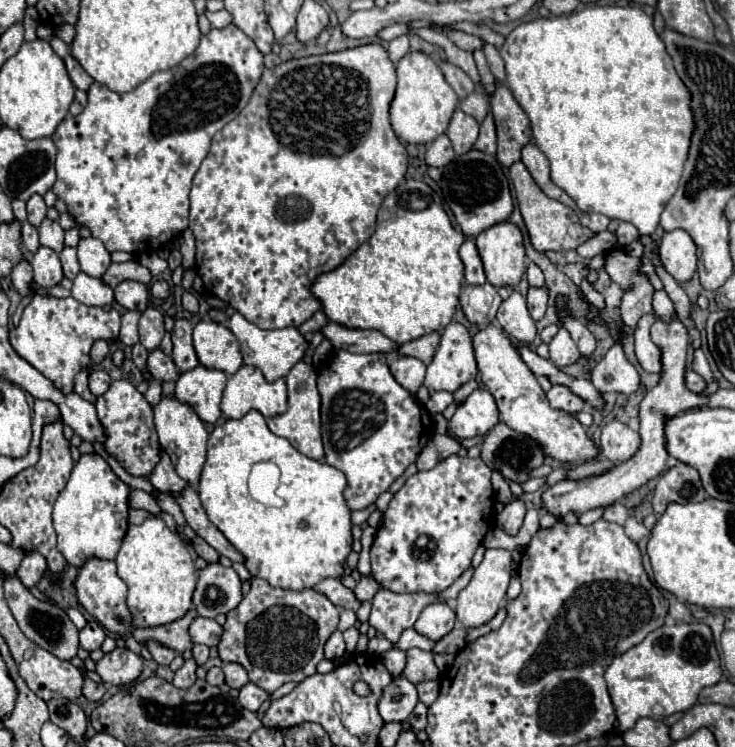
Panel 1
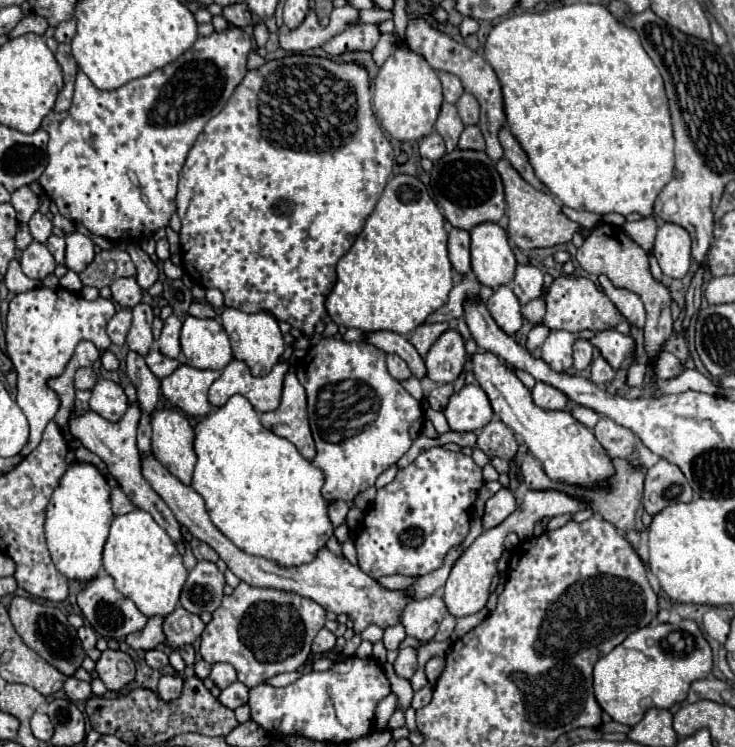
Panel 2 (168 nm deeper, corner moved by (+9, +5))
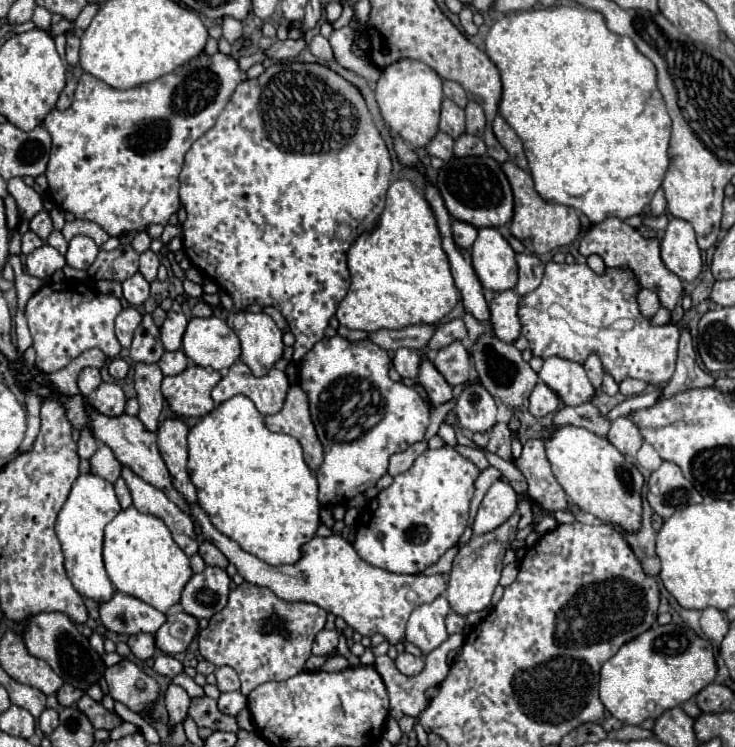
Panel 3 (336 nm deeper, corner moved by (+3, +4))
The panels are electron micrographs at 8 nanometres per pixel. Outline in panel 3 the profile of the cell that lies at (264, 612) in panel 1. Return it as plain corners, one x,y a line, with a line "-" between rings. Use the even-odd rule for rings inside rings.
242,583
230,593
228,605
210,619
210,625
206,629
200,631
198,649
206,661
236,669
242,683
242,693
248,695
262,683
284,681
298,675
312,653
312,639
316,637
316,633
324,629
324,623
326,623
326,611
314,603
290,603
276,597
268,587

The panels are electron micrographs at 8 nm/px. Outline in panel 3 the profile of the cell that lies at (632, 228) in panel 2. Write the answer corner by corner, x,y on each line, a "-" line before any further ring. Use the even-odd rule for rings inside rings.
658,189
650,203
650,217
658,217
662,213
666,213
666,199
664,199
664,191

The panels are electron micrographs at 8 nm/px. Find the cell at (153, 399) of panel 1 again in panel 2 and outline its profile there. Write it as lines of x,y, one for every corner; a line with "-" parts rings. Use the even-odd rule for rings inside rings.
132,404
128,408
128,412
118,420
118,422
108,422
106,418
102,418
100,414
96,412
88,412
84,416
76,416
72,414
70,418
70,432
72,436
80,438
80,442
94,454
98,454
106,466
108,466
108,472
116,478
118,486
122,488
122,492
130,498
130,502
140,508
140,510
146,510
152,514
152,518
168,532
168,536
174,540
176,548
180,550
180,554
184,554
184,542
182,542
182,532
180,532
180,524
178,520
174,518
172,510
166,506
166,502
152,490
152,486
148,482
144,482
144,476
140,474
140,452
136,448
136,428
138,428
138,420
140,420
140,408
138,404

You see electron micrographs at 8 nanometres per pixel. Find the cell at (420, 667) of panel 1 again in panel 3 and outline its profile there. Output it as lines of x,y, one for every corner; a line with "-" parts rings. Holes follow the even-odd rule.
400,653
400,655
396,657
396,667
398,667
400,673
412,677
412,675
418,675
418,673
422,671
424,659
422,659
422,657
414,657
414,655
410,655
410,653

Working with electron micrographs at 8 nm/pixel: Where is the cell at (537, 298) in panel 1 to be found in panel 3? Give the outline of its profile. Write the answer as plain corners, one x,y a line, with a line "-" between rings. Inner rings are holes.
528,253
516,255
516,261
518,261
518,269
520,269
516,291
520,297
524,297
542,283
544,263
536,255
528,255

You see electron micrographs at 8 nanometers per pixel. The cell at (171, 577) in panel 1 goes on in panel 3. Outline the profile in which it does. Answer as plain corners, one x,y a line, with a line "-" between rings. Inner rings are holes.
134,507
120,511
116,519
106,525
104,565
118,591
132,595
162,613
180,601
182,587
194,575
190,569
190,559
174,543
164,521
154,515
140,513

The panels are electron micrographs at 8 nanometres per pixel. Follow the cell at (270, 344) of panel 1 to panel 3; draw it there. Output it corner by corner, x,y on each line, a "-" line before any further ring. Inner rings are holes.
246,313
246,325
236,331
242,345
242,361
256,377
266,375
284,353
282,331
266,313

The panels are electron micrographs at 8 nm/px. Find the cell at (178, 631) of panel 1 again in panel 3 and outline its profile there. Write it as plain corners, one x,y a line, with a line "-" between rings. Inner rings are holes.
138,633
138,635
132,635
128,639
128,647
132,649
132,653
138,657
138,659
148,659
154,655
156,651
156,639
154,635
150,633

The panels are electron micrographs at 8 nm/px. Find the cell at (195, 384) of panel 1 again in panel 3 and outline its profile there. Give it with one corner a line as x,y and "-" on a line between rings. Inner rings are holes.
190,365
178,375
164,377
162,393
178,417
204,417
214,409
210,391
220,379
214,369

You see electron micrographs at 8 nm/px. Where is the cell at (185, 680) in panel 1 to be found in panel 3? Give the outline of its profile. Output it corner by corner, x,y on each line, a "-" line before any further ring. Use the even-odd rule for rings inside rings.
170,683
166,693
164,693
164,699
166,699
166,709
170,713
170,723
184,721
186,713
188,713
188,707
190,707
188,693
182,687

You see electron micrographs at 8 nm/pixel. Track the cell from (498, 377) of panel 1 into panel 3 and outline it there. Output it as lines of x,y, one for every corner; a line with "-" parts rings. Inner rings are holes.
562,425
550,431
544,439
546,455
552,465
552,473
568,499
582,511
596,515
604,523
616,523
626,531
636,531
642,517
642,485
644,477
606,437
600,437
584,427

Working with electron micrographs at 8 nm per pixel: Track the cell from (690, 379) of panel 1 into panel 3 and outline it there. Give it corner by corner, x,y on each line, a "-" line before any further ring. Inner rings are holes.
548,261
540,287
528,293
524,297
524,305
520,305
518,315
522,321
522,335
530,341
530,349
536,357
546,359
552,355
560,355
564,359
584,363
590,353
596,353
602,361
604,371
608,371
616,383
626,377
634,377
646,381
648,385
664,385
670,381
670,375
674,375
680,329
676,325
652,327
650,319
644,319
638,311
638,291
640,285
626,269
606,269
604,275
596,275
588,265
566,265

